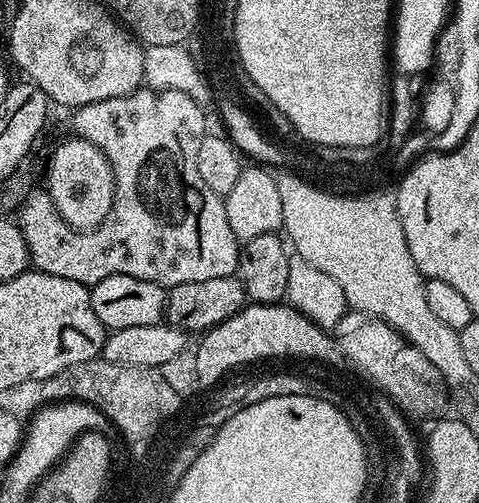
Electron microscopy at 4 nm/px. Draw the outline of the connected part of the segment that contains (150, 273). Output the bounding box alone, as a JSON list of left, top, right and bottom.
[18,88,242,288]

